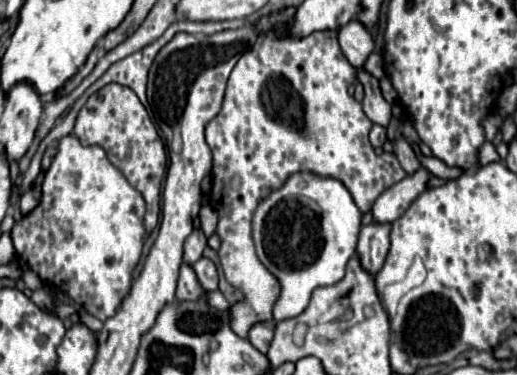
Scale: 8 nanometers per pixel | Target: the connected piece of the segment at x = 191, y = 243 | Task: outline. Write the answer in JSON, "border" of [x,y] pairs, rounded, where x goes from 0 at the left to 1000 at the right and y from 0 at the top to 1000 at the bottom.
{"border":[[[373,613],[373,619],[369,619],[369,629],[358,640],[358,661],[354,661],[354,699],[358,699],[358,704],[366,704],[366,709],[373,709],[373,704],[389,688],[389,677],[393,677],[397,656],[400,656],[400,635],[393,629],[393,619],[389,619],[389,613]]]}

